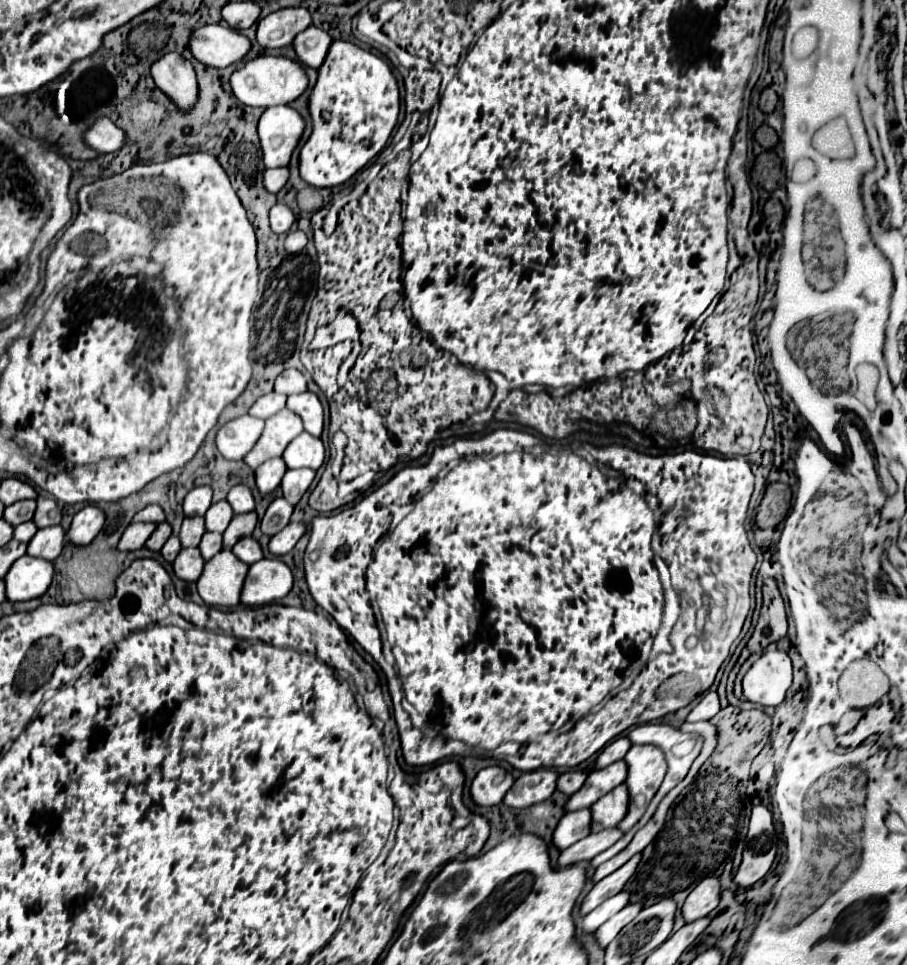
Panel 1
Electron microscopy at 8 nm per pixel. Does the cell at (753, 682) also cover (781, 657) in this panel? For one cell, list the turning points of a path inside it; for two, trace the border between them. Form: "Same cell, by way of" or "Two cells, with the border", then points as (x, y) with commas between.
Same cell, by way of (758, 680)

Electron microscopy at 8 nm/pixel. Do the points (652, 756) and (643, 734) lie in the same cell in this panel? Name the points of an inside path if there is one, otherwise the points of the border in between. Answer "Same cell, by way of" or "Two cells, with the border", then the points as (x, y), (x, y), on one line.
Two cells, with the border (632, 745), (655, 745), (665, 755), (667, 773), (661, 787), (653, 796), (651, 802)

